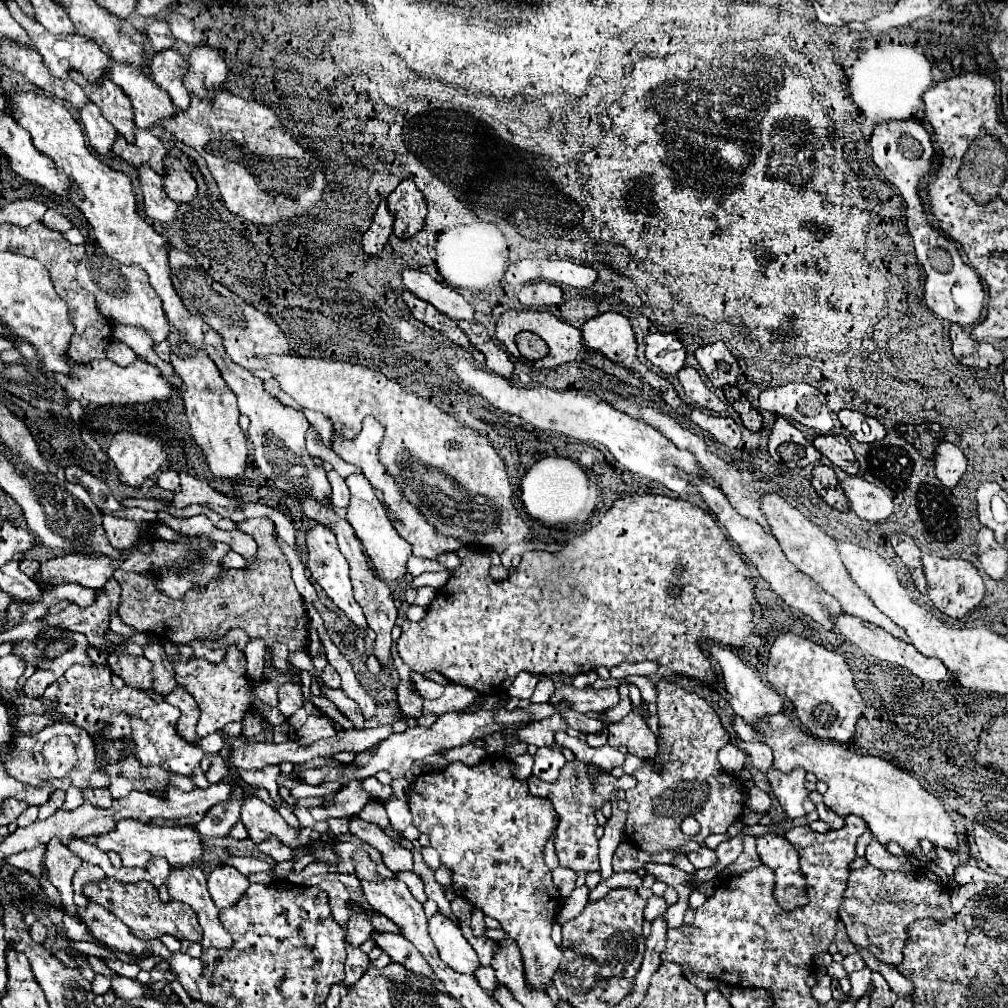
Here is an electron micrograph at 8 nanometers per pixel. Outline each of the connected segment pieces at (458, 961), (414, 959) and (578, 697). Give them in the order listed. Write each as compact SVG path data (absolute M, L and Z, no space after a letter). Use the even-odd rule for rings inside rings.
M435 913L435 917L429 919L429 935L435 941L441 959L451 969L473 975L481 967L477 953L471 947L471 943L463 937L461 927L455 925L451 919L447 919L445 915Z
M373 933L373 939L375 939L375 943L385 953L389 953L389 957L395 963L401 963L409 971L419 973L419 975L431 979L431 983L437 981L433 969L427 965L427 961L423 961L421 953L417 953L417 947L409 939L405 939L403 935L395 935L395 933Z
M571 685L559 687L555 689L555 695L551 697L551 703L559 703L559 701L569 701L573 711L579 713L605 713L607 709L615 707L619 703L619 689L615 687L603 687L597 691L583 691L583 689L575 689Z

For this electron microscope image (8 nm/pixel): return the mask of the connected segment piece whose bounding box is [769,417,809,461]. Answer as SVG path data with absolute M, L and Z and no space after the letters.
M779 417L779 419L775 421L775 425L773 425L771 435L769 435L769 453L773 455L775 461L781 461L781 457L777 455L777 447L779 447L783 441L793 441L793 443L799 443L799 445L803 445L803 447L809 445L805 433L801 433L801 431L799 431L795 425L791 425L787 419Z

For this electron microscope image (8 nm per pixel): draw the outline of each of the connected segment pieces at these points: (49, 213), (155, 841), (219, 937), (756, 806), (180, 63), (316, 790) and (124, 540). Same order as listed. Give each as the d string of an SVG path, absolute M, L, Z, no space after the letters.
M52 208L47 209L41 221L45 223L45 225L47 225L47 227L50 229L59 232L65 232L74 227L71 220Z
M121 819L113 831L91 837L89 843L95 843L103 851L117 851L125 867L147 867L147 863L155 857L167 859L171 867L191 867L201 863L205 851L199 831L193 825L179 825L177 821L165 821L157 825L153 821L141 823L137 819Z
M201 867L197 869L171 869L167 877L169 895L177 901L191 905L199 917L199 925L203 929L203 949L209 947L227 947L233 945L233 939L223 929L219 921L219 909L215 907L211 893L207 889L207 877L203 875Z
M749 787L745 791L745 803L751 807L753 813L765 815L765 813L769 813L769 809L773 805L773 797L769 793L765 793L763 789L759 789L759 787Z
M165 49L151 57L149 69L151 79L169 93L173 105L179 109L187 109L191 97L181 83L181 73L185 73L185 57L181 57L177 51Z
M341 781L328 782L321 786L298 784L294 789L291 790L291 793L297 799L309 796L324 796L331 791L338 791L342 787L342 785L343 783L341 783Z
M103 515L103 529L109 537L109 543L119 551L129 549L129 545L135 545L135 541L141 533L137 523L115 517L115 515Z

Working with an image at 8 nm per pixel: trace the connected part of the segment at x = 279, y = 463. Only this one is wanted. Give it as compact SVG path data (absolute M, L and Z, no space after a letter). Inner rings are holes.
M212 329L205 331L205 343L203 349L209 353L209 357L215 361L219 367L225 383L233 389L233 393L239 399L239 411L251 419L247 437L253 443L253 457L263 475L273 482L282 491L287 491L291 495L309 495L313 499L323 499L329 503L331 487L325 477L325 469L315 467L307 449L305 449L305 433L309 429L309 421L305 419L303 411L283 405L277 397L269 395L263 387L263 379L251 375L243 367L235 365L223 347L223 337Z

